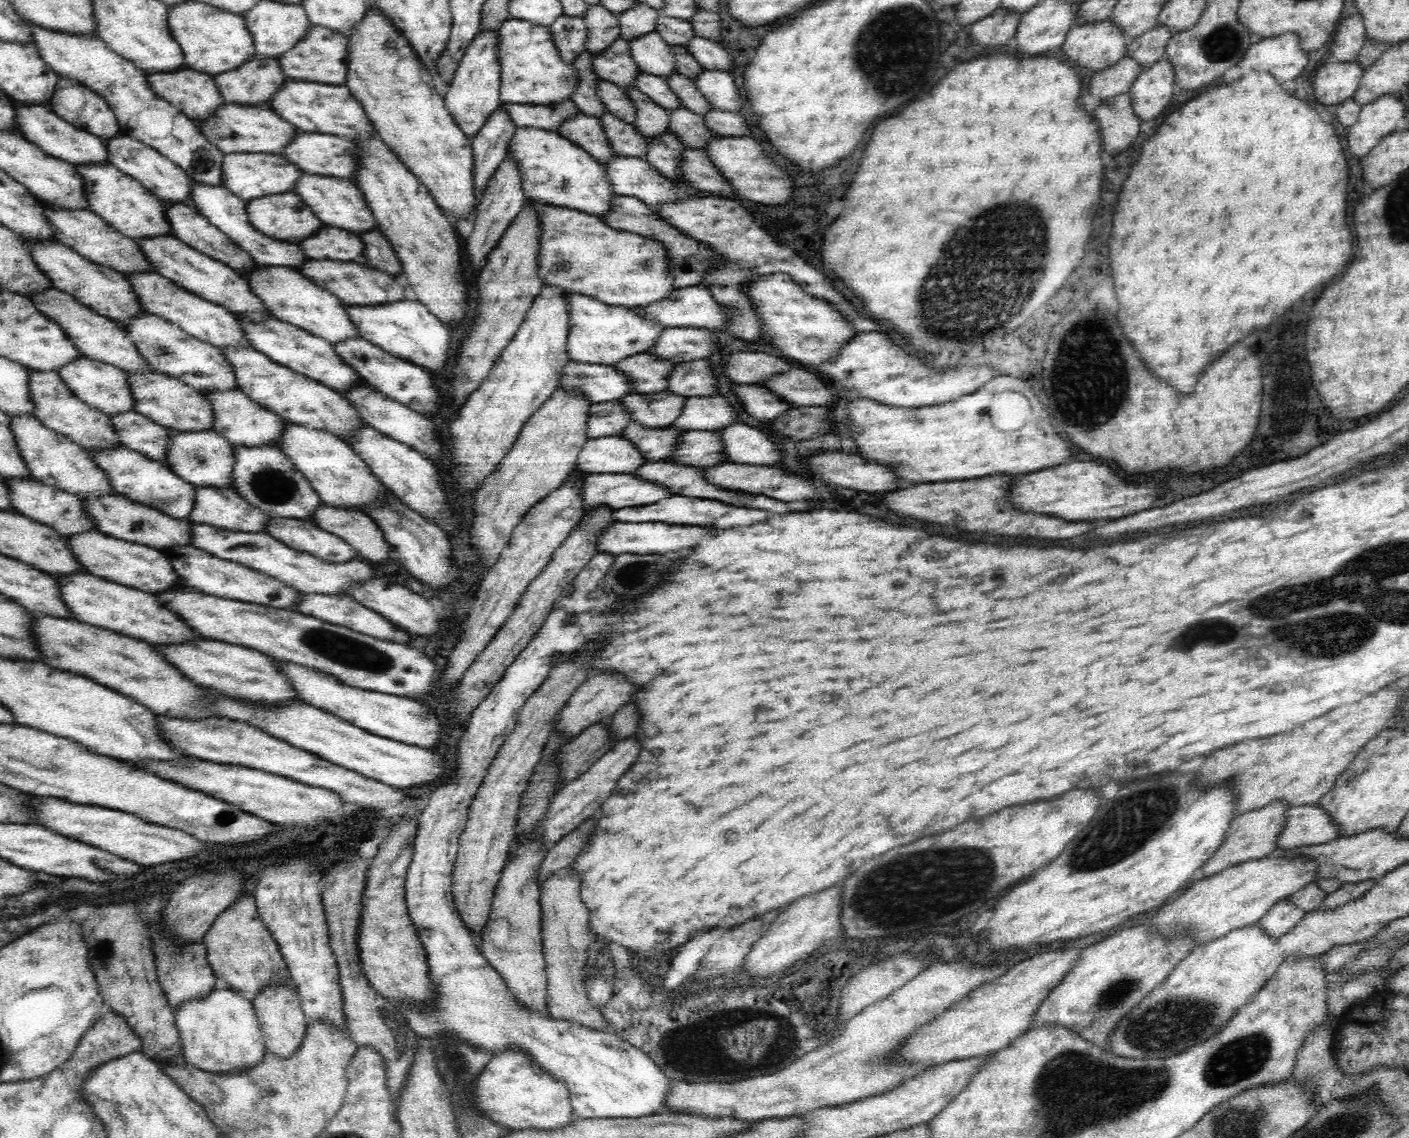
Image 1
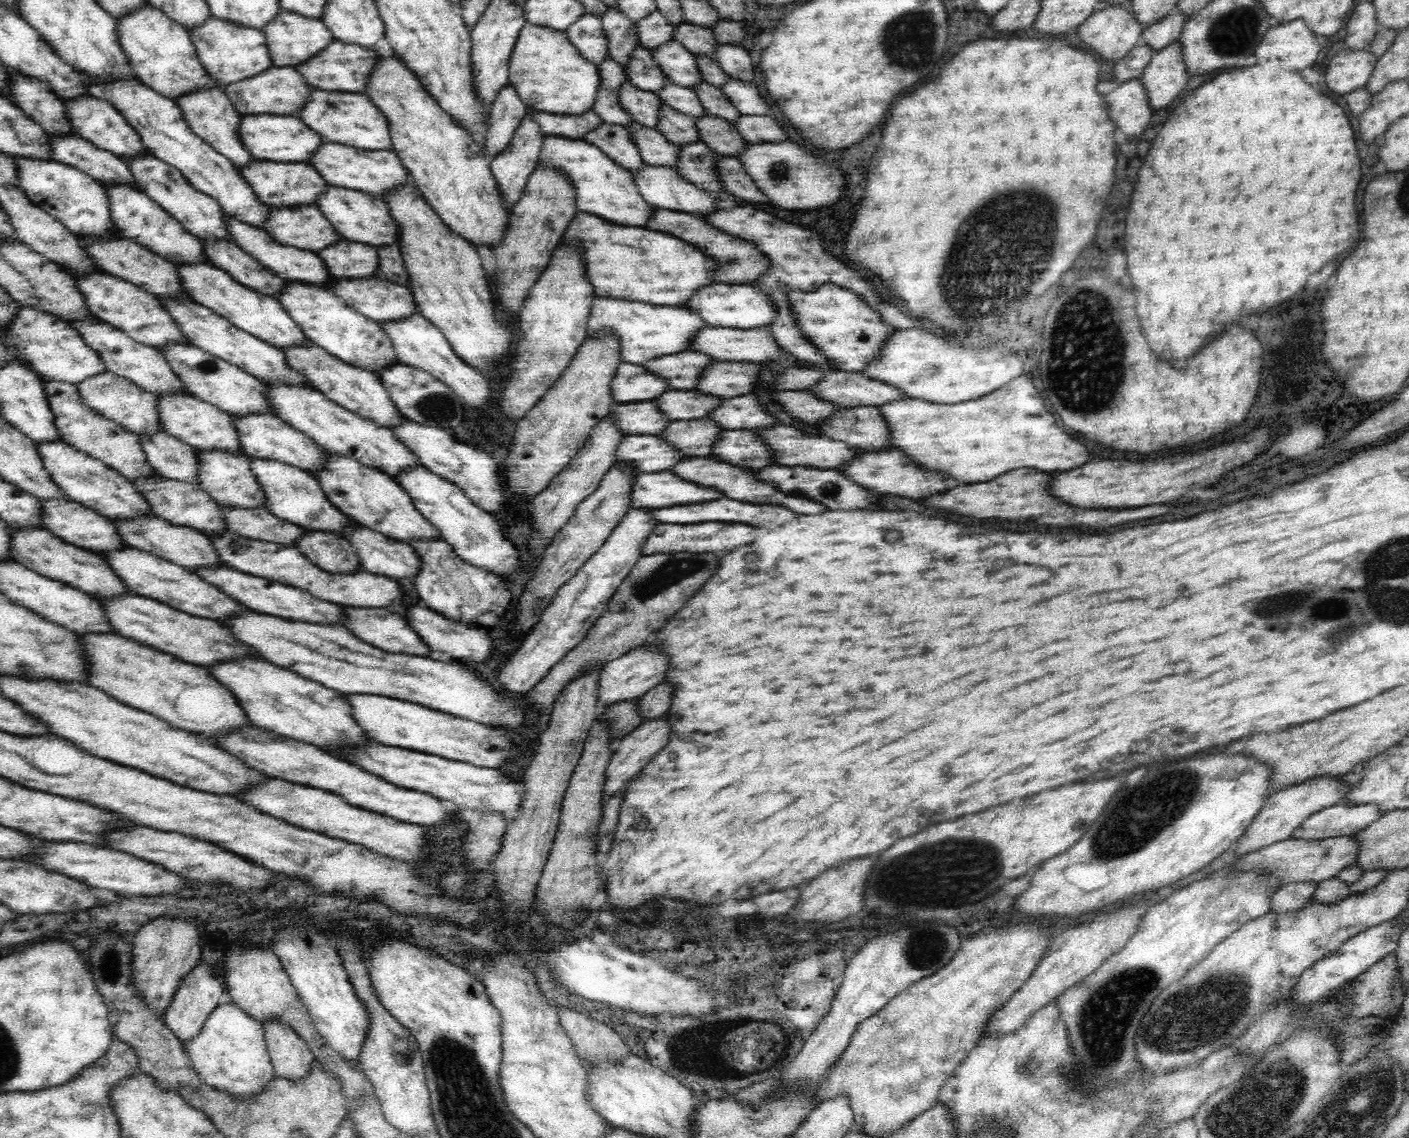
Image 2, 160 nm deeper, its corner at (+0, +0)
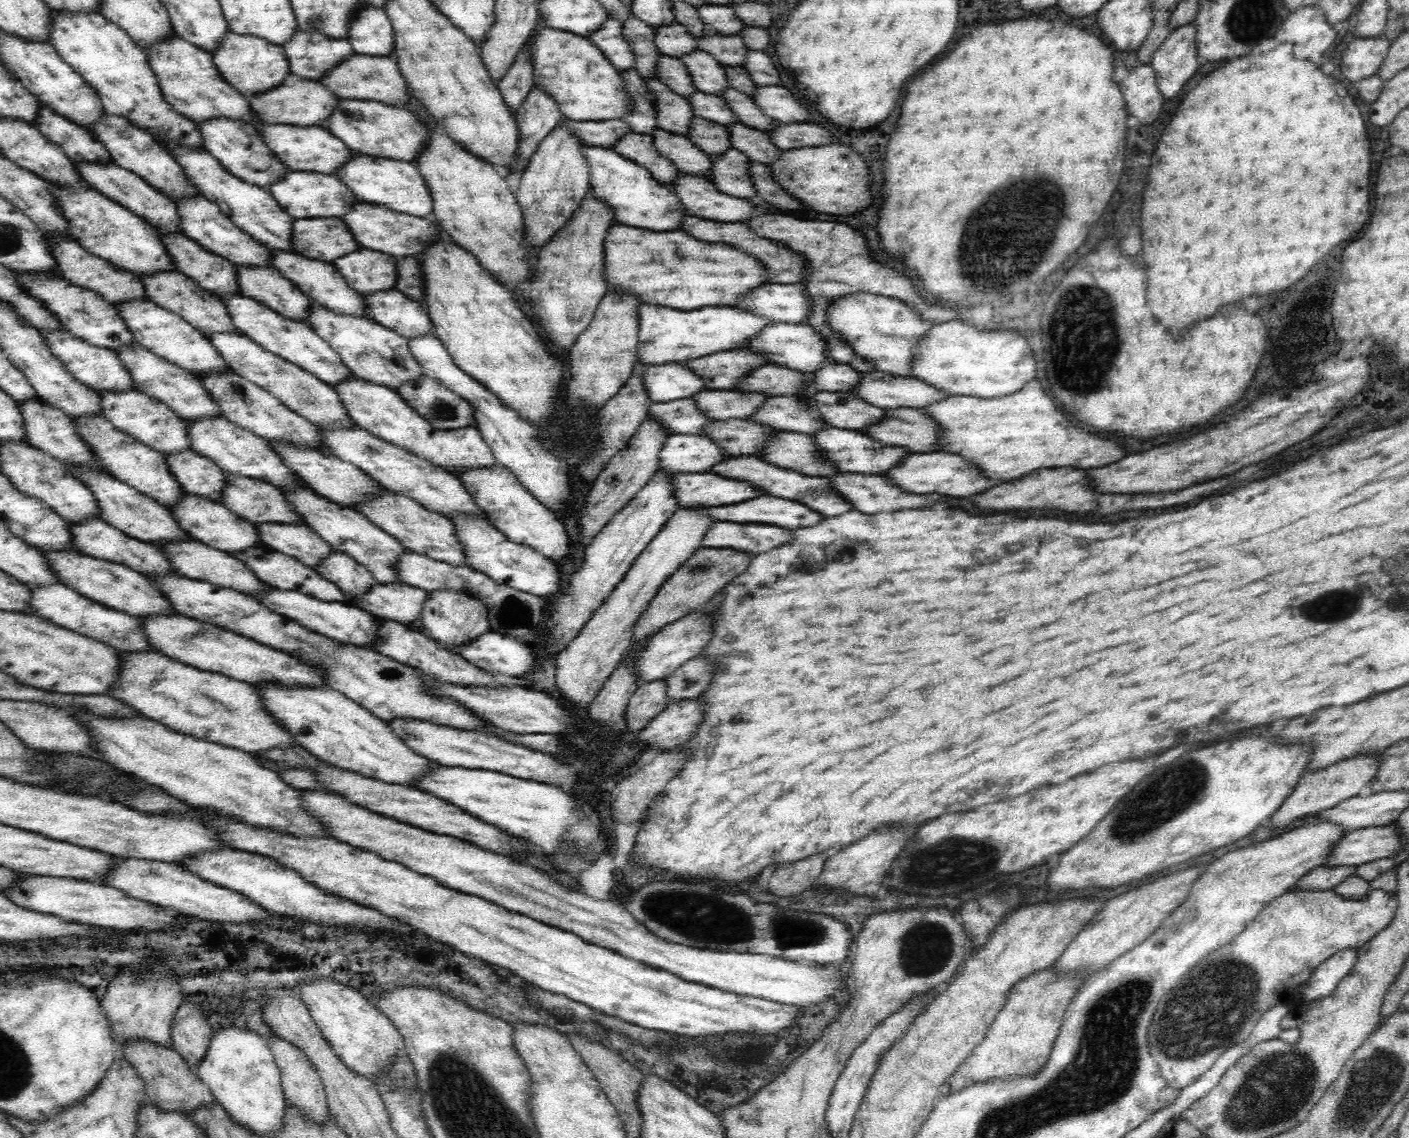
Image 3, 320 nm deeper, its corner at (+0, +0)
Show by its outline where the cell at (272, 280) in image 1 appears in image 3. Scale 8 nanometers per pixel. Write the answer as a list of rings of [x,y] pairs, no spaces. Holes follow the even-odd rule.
[[[311,300],[307,324],[340,355],[354,377],[372,384],[385,385],[396,393],[404,382],[414,381],[425,374],[422,366],[411,355],[408,340],[374,320],[333,313]]]

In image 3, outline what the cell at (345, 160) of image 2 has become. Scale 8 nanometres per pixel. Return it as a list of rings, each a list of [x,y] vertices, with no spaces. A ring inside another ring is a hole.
[[[359,155],[336,170],[337,178],[346,184],[359,202],[381,205],[393,212],[405,213],[419,218],[433,218],[434,203],[431,191],[415,164],[408,161],[387,160],[385,157]]]

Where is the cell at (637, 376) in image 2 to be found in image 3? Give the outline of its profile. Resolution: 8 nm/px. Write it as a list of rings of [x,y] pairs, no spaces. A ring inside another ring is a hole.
[[[687,363],[650,365],[643,369],[643,386],[654,403],[667,403],[693,397],[706,390],[704,381]]]

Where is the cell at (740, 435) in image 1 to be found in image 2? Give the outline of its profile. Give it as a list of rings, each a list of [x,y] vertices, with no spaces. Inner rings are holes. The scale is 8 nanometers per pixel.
[[[774,426],[768,430],[758,430],[773,450],[777,464],[782,466],[803,466],[808,468],[819,468],[826,470],[836,470],[845,467],[852,462],[852,458],[862,456],[863,450],[851,448],[845,442],[834,440],[824,434],[807,434],[792,426]]]

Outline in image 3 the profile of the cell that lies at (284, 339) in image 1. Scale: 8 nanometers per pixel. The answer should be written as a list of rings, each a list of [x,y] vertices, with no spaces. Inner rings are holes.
[[[347,377],[334,387],[347,414],[360,429],[365,429],[380,440],[407,449],[414,455],[422,457],[422,460],[430,461],[449,473],[458,474],[466,469],[481,469],[497,464],[491,448],[476,427],[457,430],[434,428],[430,422],[408,406],[398,392],[390,391],[385,385],[372,384],[358,377]]]

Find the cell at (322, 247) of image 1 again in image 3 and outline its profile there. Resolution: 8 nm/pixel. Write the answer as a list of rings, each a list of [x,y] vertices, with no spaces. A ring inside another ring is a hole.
[[[364,247],[338,257],[333,265],[349,288],[362,296],[396,290],[396,257]]]

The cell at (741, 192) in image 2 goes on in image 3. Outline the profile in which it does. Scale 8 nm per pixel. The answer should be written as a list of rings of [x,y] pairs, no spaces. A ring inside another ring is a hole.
[[[759,163],[752,164],[750,166],[750,177],[752,177],[754,189],[756,189],[757,196],[760,199],[774,204],[782,212],[807,211],[802,202],[799,202],[792,195],[788,195],[778,184],[775,184],[774,177],[768,171],[768,166]]]

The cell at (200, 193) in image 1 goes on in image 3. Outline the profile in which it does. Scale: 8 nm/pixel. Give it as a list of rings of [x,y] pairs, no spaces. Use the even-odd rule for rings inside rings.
[[[274,249],[270,251],[271,266],[280,271],[284,278],[290,280],[310,300],[316,301],[333,313],[349,314],[351,317],[363,317],[371,320],[367,314],[367,307],[364,306],[364,296],[349,288],[333,263],[312,260],[304,255],[298,255],[298,252],[288,253]]]

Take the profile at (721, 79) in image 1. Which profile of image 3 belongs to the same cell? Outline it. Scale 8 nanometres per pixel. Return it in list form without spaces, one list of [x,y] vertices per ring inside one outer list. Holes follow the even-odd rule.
[[[782,86],[758,87],[750,96],[764,115],[784,124],[814,123],[814,115],[794,98],[794,93]]]

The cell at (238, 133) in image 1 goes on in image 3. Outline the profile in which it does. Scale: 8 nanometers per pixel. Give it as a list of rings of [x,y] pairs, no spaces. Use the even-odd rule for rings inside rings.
[[[266,122],[255,126],[262,137],[263,143],[278,157],[280,163],[290,168],[290,171],[324,173],[326,176],[336,174],[340,166],[344,166],[355,152],[346,147],[337,136],[331,134],[324,126],[318,125],[271,125]]]

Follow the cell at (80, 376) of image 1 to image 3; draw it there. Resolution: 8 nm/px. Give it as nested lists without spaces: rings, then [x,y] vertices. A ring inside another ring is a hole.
[[[127,390],[125,393],[99,393],[99,404],[103,408],[102,416],[116,429],[143,442],[164,456],[168,453],[180,453],[183,449],[191,449],[187,421],[182,420],[162,404],[162,401],[140,391]]]

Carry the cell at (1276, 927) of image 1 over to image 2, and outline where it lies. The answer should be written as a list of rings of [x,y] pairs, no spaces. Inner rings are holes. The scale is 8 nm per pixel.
[[[1308,880],[1308,882],[1288,882],[1288,884],[1284,884],[1272,895],[1270,909],[1274,913],[1286,913],[1302,909],[1311,902],[1318,883]]]

